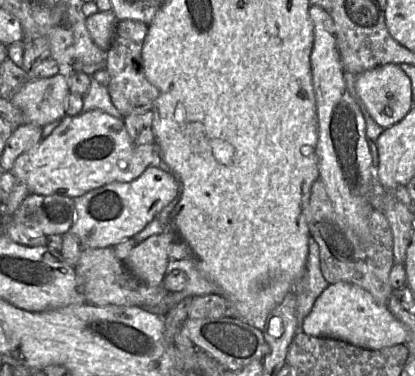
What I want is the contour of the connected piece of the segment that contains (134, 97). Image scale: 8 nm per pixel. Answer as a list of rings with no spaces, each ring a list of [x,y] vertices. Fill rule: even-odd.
[[[118,21],[113,41],[107,50],[105,68],[110,80],[107,90],[112,104],[124,117],[130,114],[143,113],[151,110],[157,97],[156,89],[145,77],[142,67],[142,48],[148,25],[140,21]]]

